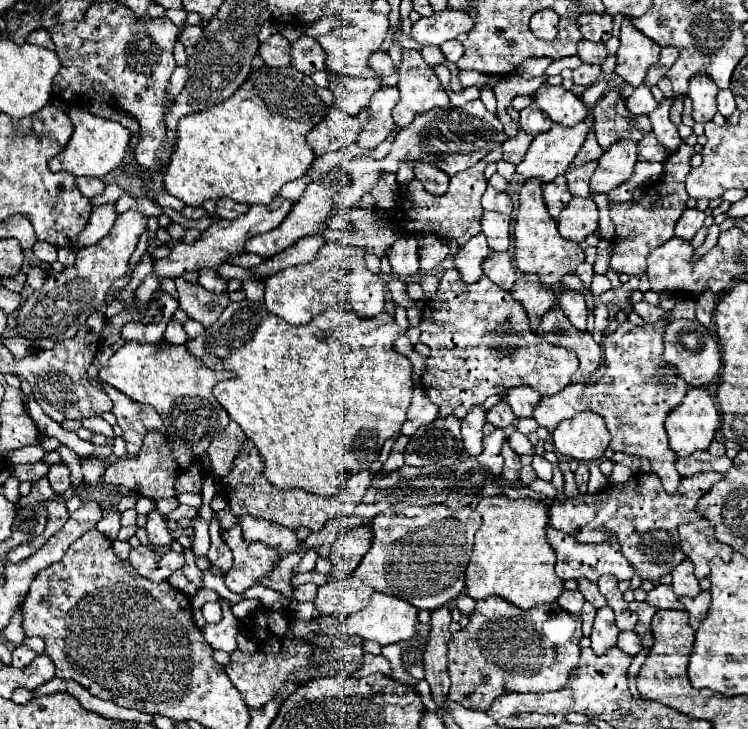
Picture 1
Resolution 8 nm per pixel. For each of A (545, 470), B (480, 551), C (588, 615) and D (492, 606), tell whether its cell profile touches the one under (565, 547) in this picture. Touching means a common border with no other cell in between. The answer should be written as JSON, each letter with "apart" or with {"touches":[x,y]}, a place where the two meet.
{"A":"apart","B":{"touches":[555,555]},"C":"apart","D":"apart"}

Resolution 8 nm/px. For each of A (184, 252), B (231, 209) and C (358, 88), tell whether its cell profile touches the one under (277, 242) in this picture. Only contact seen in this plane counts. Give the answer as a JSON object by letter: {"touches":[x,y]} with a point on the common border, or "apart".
{"A":{"touches":[269,230]},"B":"apart","C":"apart"}

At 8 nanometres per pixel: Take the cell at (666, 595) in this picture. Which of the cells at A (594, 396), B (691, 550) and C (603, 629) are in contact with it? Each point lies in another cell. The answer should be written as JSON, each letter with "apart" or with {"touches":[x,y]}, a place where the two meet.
{"A":"apart","B":"apart","C":"apart"}

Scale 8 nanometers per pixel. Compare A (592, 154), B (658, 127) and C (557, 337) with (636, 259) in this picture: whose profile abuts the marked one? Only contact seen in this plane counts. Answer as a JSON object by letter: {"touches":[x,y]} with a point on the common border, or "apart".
{"A":"apart","B":{"touches":[675,149]},"C":"apart"}

